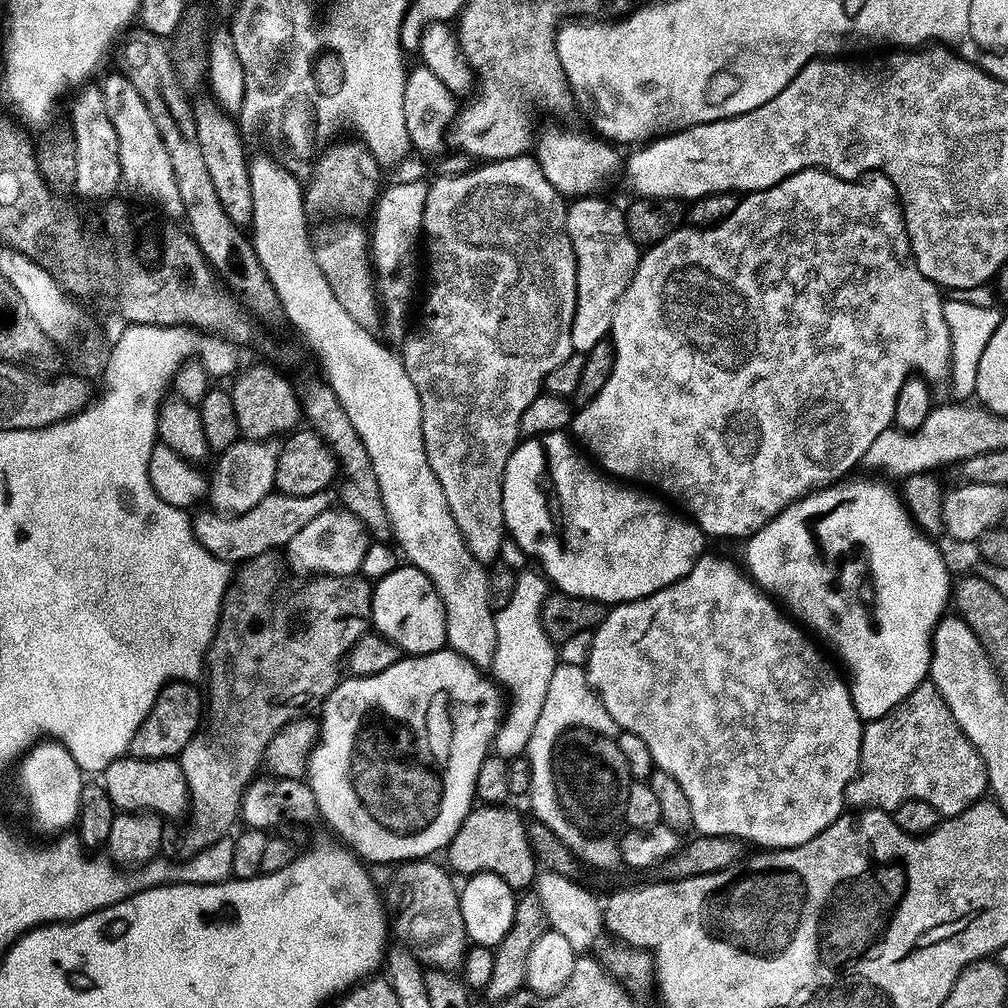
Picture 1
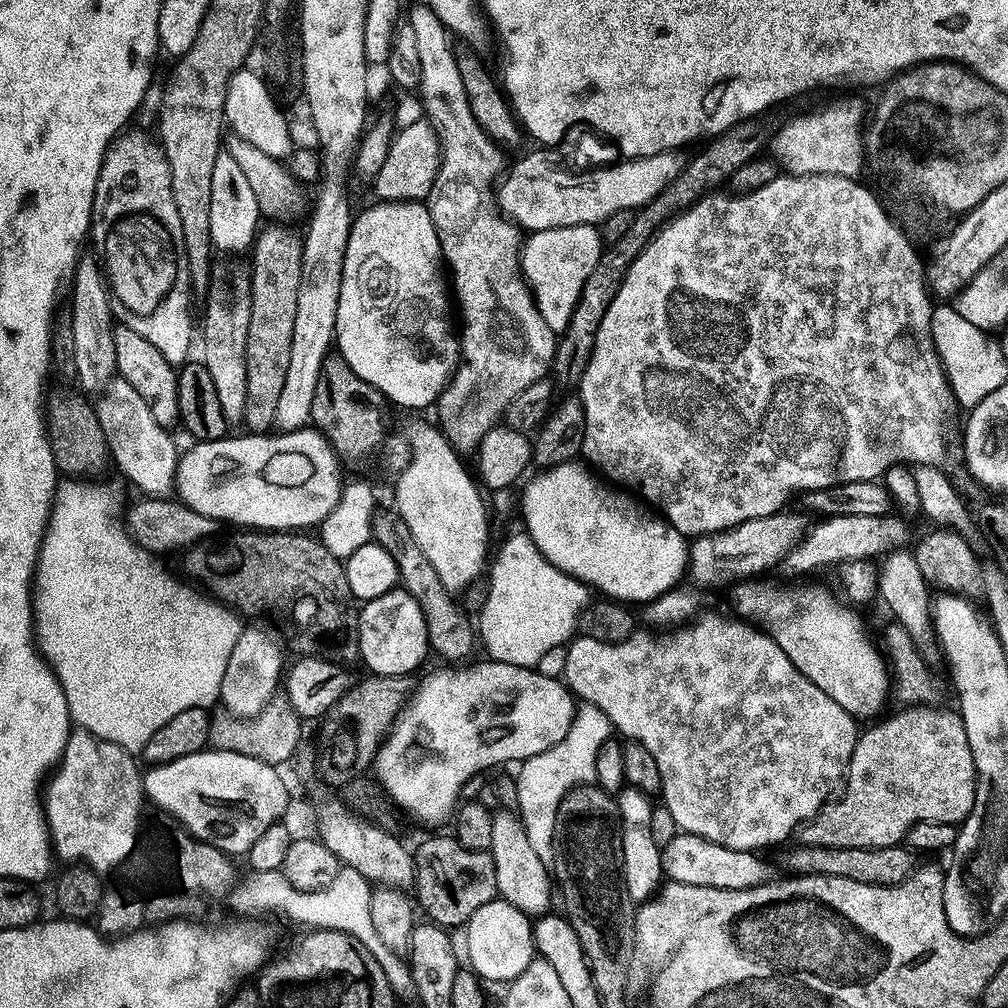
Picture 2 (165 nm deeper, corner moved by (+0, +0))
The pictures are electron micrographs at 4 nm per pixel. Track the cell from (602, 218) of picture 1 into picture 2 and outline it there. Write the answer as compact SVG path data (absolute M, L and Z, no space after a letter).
M595 224L536 231L523 241L518 256L520 271L533 295L536 308L542 314L544 324L550 326L557 336L567 332L574 306L590 273L598 266L601 251L601 233Z

